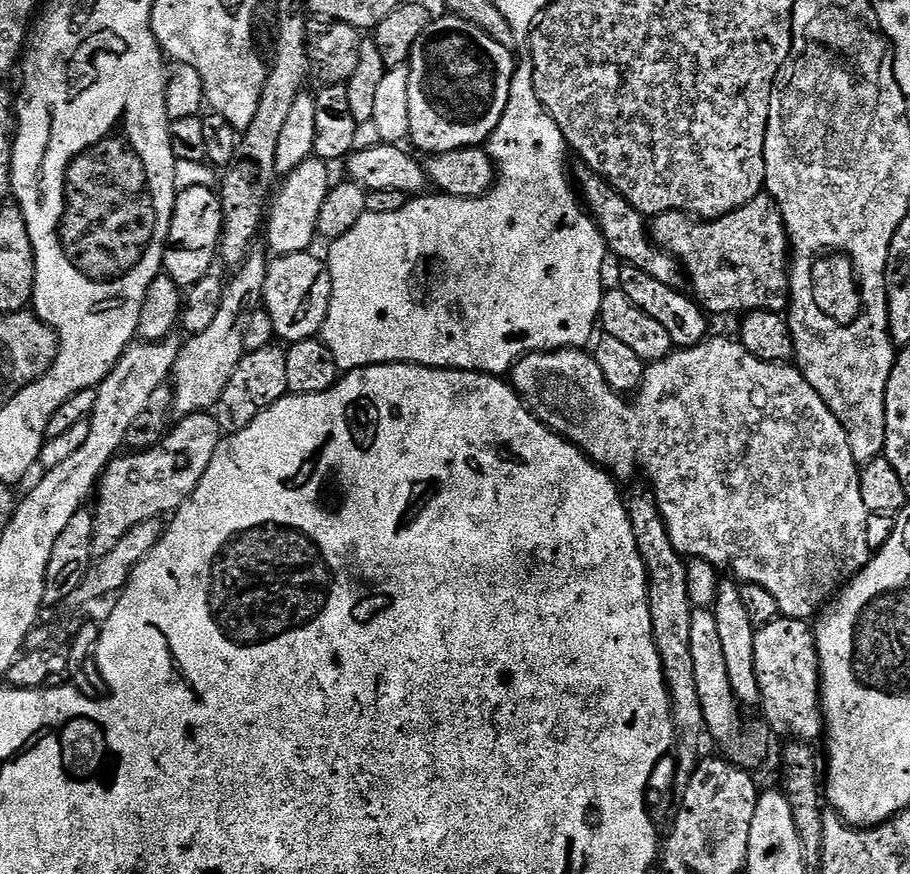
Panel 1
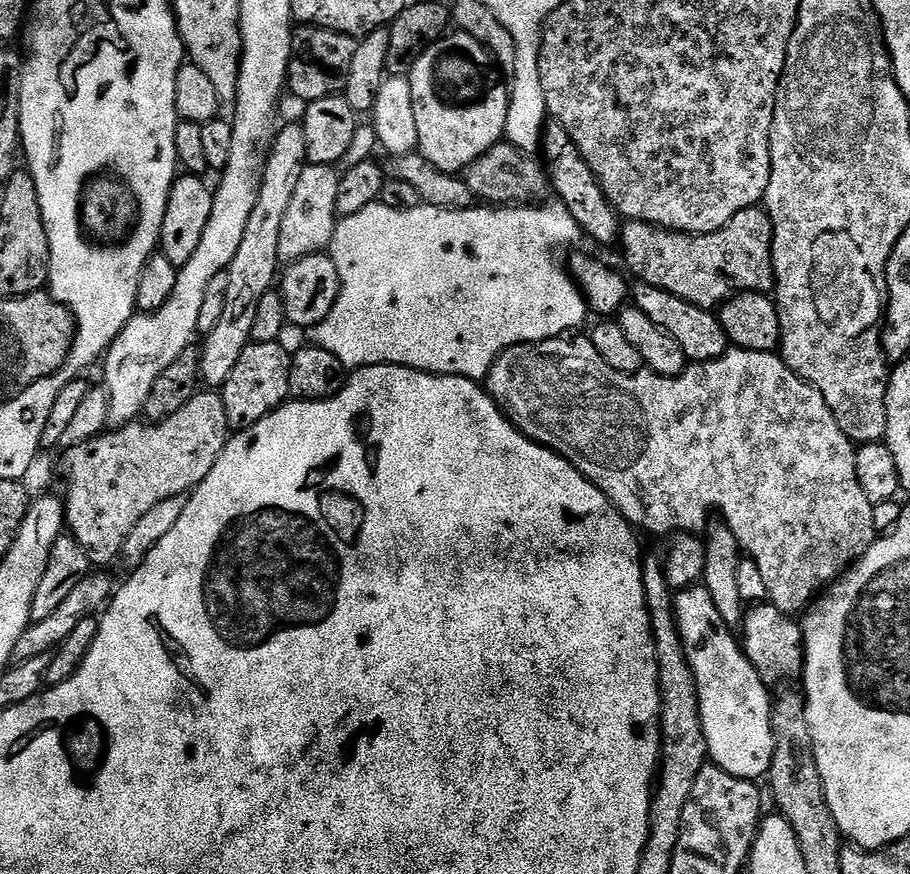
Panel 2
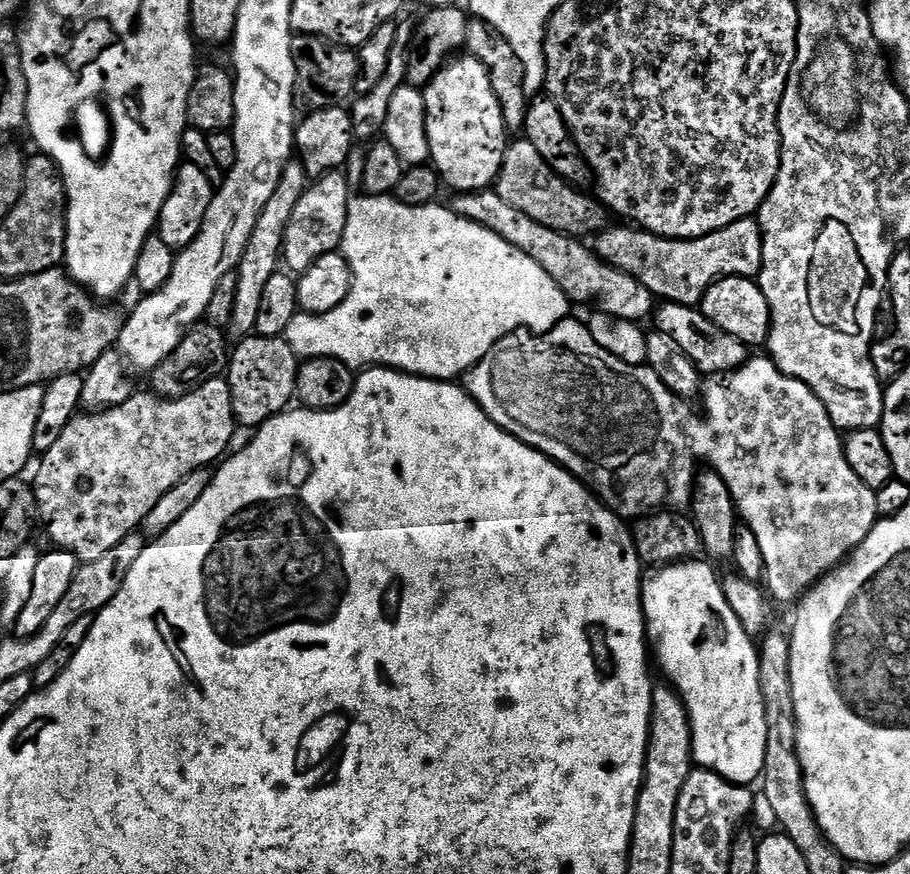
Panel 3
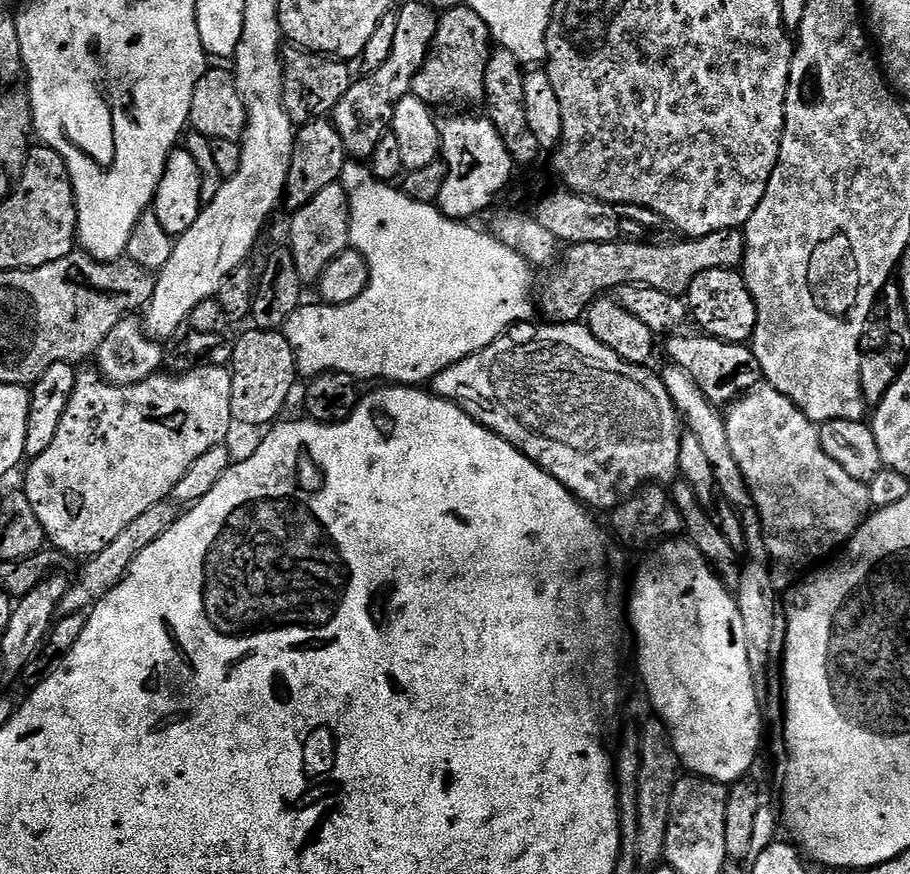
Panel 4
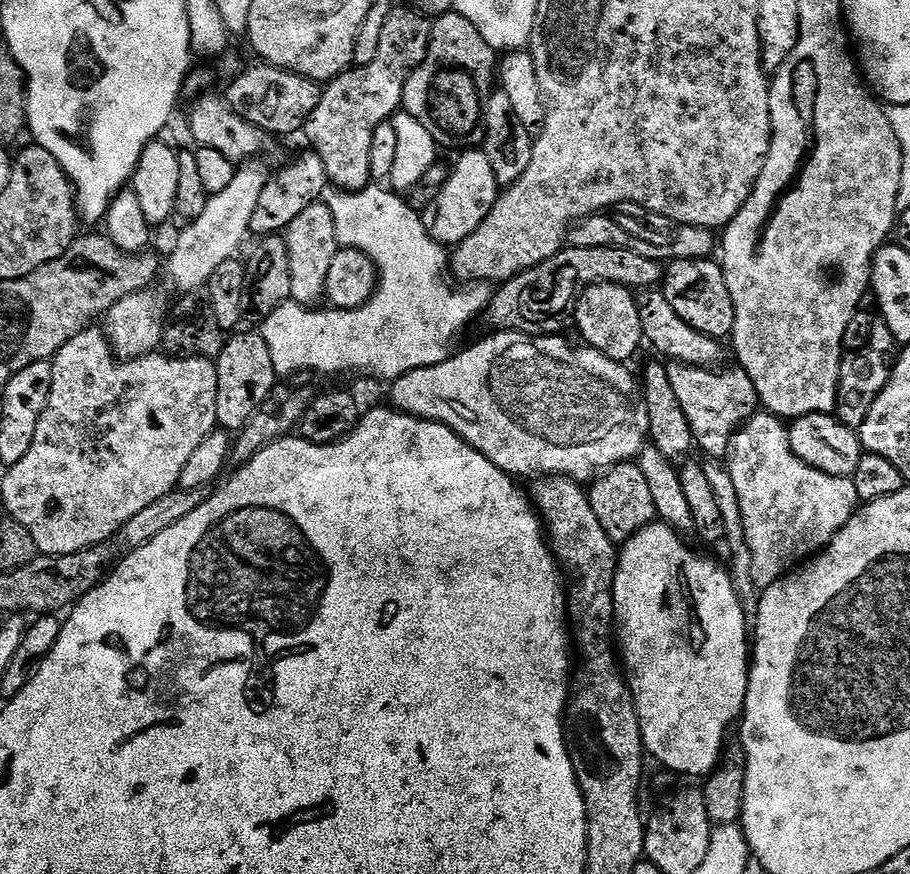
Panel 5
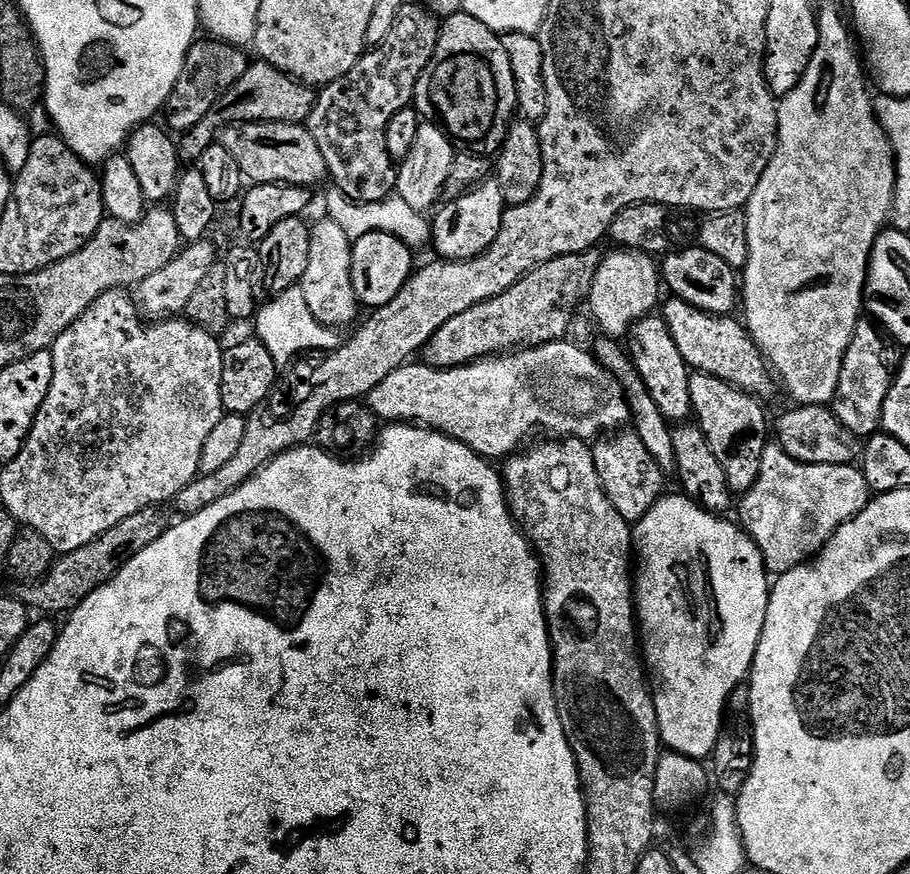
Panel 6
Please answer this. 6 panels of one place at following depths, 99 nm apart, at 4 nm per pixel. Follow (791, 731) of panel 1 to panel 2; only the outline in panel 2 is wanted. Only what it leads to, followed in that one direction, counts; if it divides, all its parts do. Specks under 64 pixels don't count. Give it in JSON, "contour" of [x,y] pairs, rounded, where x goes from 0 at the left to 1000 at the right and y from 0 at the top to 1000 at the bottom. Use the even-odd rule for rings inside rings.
{"contour":[[[846,689],[825,692],[819,699],[815,711],[818,752],[826,759],[835,777],[845,785],[870,780],[874,773],[876,777],[882,770],[884,721],[878,713],[870,714],[870,709],[871,706],[867,701],[855,698]]]}

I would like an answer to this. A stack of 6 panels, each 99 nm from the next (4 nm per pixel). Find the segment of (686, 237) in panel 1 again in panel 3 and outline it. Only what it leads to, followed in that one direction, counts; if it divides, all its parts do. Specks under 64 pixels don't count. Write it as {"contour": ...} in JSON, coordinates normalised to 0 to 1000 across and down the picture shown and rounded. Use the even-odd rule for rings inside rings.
{"contour":[[[834,251],[812,252],[762,275],[736,275],[733,270],[719,270],[704,261],[684,259],[670,259],[654,271],[655,292],[705,323],[705,327],[713,330],[718,340],[726,344],[765,350],[786,320],[796,316],[831,318],[835,315],[840,296]]]}

